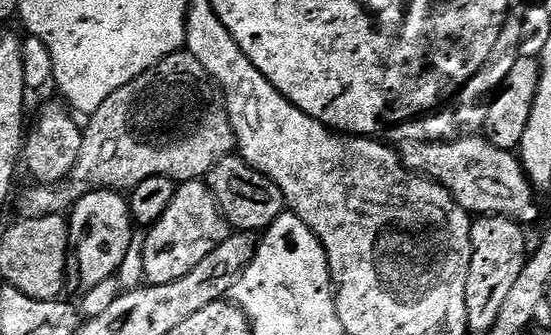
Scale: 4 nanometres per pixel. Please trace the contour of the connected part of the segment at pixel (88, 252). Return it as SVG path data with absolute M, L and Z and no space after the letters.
M90 193L75 203L68 212L67 222L69 238L72 235L89 235L89 239L85 239L89 247L81 247L81 262L75 267L85 278L87 286L97 287L101 283L97 271L103 278L109 279L125 263L125 254L129 251L129 242L132 241L135 230L128 204L113 193Z

